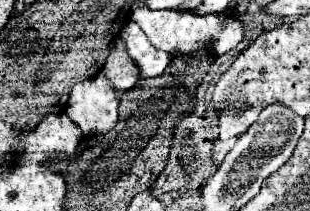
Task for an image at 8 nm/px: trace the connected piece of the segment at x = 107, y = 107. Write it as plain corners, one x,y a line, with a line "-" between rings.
97,72
93,78
79,82
69,96
67,116
83,134
107,134
117,120
119,98
109,78

